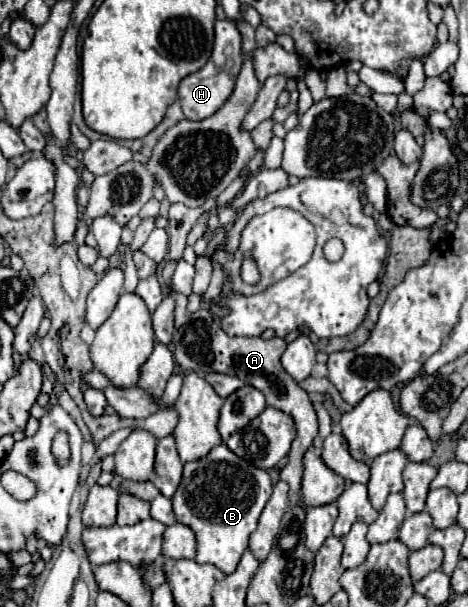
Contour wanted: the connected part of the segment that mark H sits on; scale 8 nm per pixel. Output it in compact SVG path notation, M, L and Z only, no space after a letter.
M216 20L216 40L210 60L198 72L186 76L178 88L178 100L188 120L204 120L212 116L232 94L236 76L242 68L242 52L240 52L240 30L234 20Z

